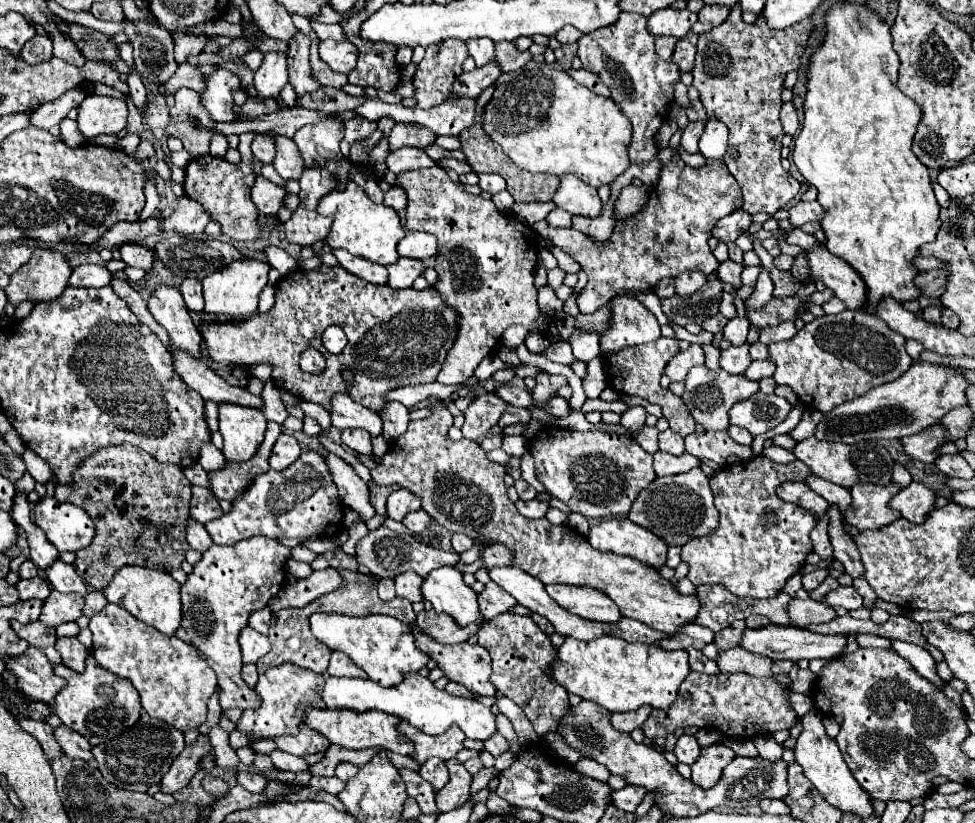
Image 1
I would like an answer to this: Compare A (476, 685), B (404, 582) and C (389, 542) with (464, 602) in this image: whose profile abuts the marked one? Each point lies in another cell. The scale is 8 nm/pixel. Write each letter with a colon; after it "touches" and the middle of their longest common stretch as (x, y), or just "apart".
A: apart
B: touches (421, 590)
C: touches (438, 568)

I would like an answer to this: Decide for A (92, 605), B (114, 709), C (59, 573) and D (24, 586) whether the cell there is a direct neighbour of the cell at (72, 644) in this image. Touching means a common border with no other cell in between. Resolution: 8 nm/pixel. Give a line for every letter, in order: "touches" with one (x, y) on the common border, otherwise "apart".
A: apart
B: touches (77, 670)
C: apart
D: apart

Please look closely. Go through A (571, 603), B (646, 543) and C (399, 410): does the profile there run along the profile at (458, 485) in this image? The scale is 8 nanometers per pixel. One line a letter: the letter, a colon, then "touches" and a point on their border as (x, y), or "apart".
A: touches (592, 588)
B: touches (620, 554)
C: touches (402, 434)

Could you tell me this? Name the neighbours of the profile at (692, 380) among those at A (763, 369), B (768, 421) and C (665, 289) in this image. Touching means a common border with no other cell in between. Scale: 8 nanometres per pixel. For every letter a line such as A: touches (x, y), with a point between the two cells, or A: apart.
A: touches (750, 378)
B: touches (737, 402)
C: apart

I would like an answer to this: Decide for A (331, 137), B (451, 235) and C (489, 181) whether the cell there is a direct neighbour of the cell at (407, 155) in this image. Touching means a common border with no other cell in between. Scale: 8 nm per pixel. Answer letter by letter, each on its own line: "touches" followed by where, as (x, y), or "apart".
A: apart
B: touches (417, 168)
C: apart

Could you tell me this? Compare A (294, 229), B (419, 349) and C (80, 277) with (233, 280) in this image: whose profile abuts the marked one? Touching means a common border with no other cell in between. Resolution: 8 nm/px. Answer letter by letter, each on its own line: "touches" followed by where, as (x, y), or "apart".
A: apart
B: touches (243, 318)
C: apart

